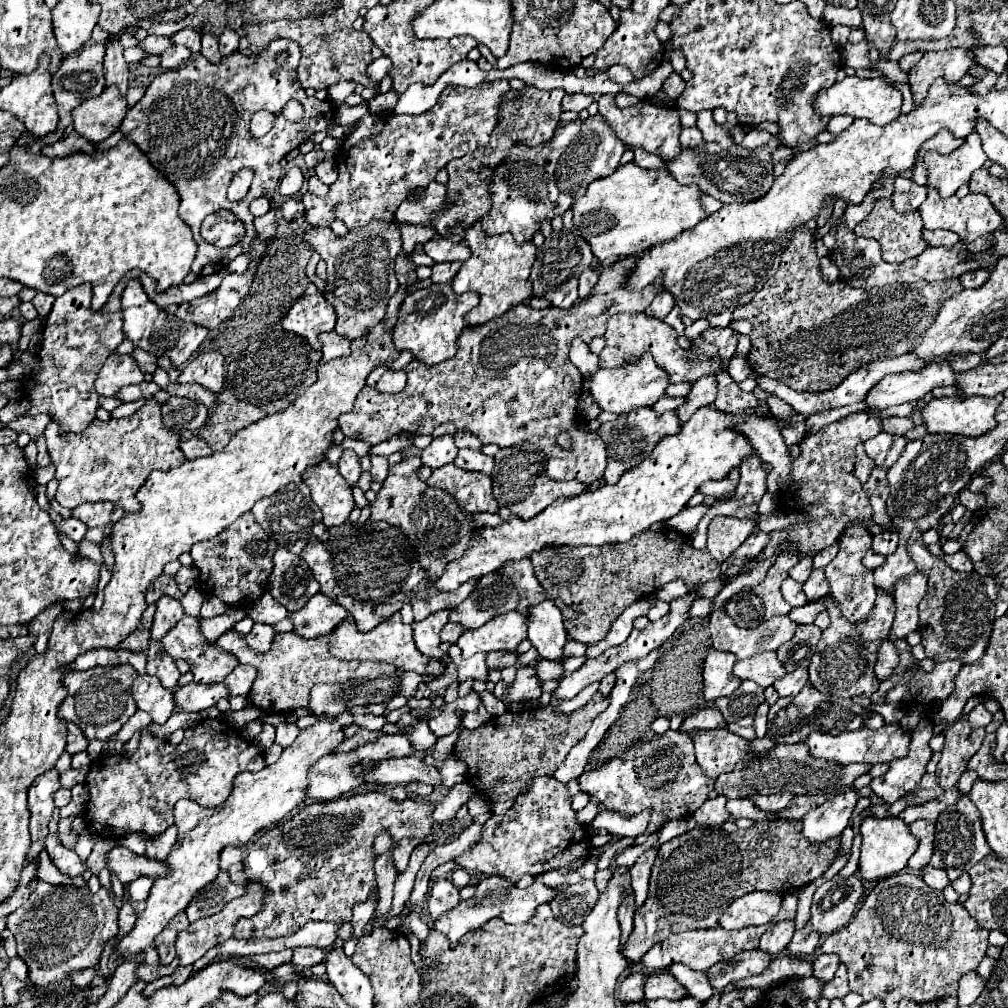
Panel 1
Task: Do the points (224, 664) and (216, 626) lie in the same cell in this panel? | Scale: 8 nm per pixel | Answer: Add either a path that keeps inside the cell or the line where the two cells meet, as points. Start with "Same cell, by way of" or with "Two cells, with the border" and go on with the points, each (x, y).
Two cells, with the border (199, 618), (199, 631), (202, 633), (203, 639), (206, 639), (208, 642), (211, 643), (216, 643)

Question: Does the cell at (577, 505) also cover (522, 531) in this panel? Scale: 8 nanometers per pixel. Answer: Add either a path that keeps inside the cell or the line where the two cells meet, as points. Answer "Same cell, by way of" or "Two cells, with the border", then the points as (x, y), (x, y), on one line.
Same cell, by way of (549, 524)

